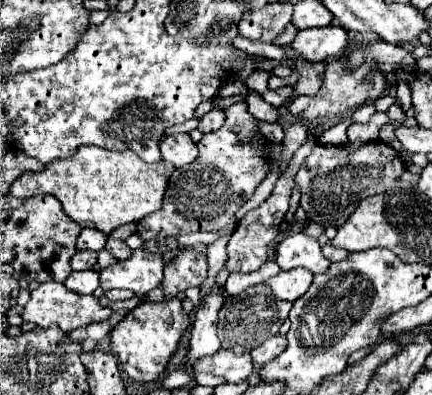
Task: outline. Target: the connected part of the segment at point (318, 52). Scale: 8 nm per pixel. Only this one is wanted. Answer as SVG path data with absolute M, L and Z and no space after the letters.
M328 25L320 29L298 31L292 49L300 51L306 61L318 63L338 57L340 53L344 53L348 43L350 43L350 33L344 27Z

